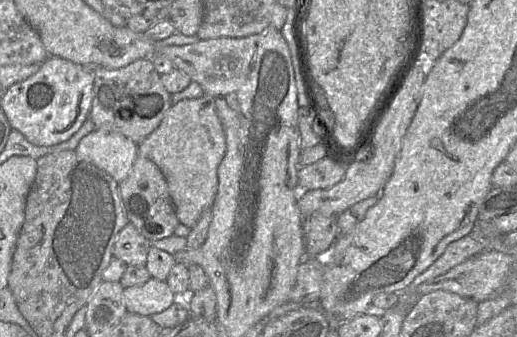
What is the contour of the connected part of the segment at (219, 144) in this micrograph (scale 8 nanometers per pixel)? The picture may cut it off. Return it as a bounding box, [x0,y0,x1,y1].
[137,94,226,228]

